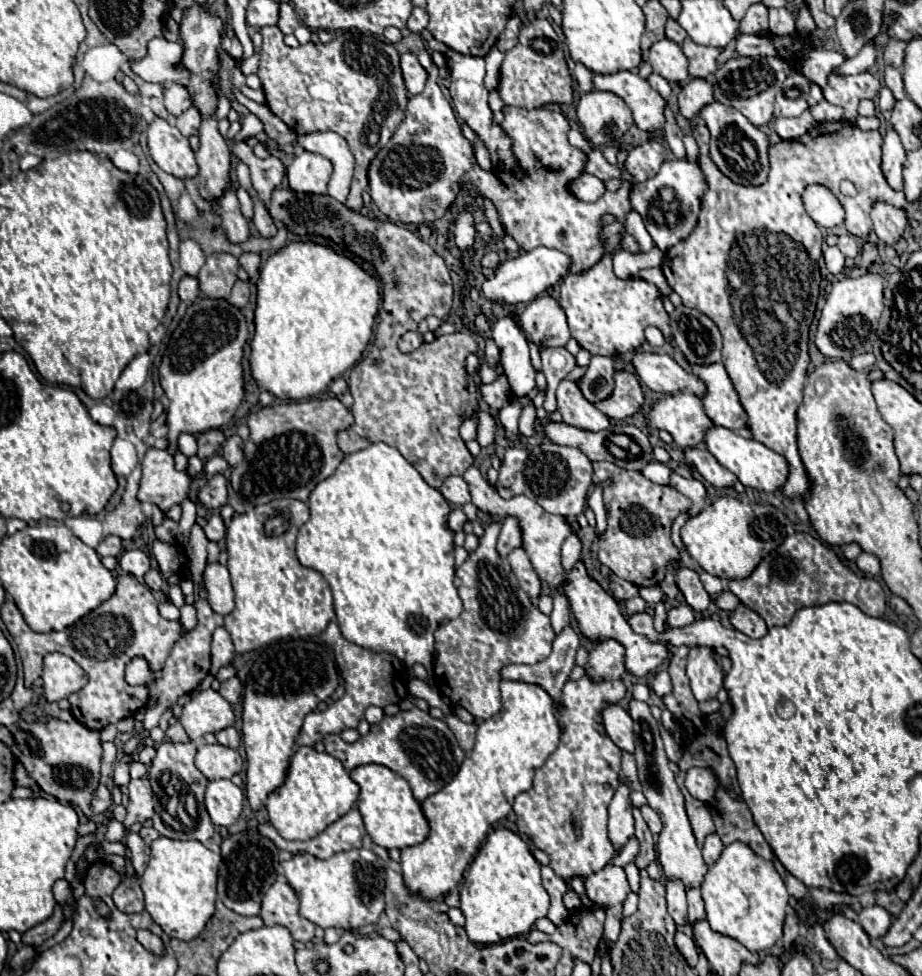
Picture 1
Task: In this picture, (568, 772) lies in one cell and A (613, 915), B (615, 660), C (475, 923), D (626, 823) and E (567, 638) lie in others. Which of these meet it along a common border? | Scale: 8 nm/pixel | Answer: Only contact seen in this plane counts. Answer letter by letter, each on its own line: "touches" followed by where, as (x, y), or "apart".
A: touches (596, 871)
B: touches (601, 678)
C: touches (526, 837)
D: touches (608, 819)
E: touches (562, 689)

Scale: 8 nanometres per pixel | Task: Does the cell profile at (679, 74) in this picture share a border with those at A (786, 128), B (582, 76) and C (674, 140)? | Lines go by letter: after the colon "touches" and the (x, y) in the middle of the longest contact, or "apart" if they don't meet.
A: apart
B: apart
C: apart

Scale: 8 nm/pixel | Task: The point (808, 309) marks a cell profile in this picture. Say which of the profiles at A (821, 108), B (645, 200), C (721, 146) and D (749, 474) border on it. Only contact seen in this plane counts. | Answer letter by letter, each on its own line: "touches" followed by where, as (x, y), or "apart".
A: touches (829, 120)
B: touches (699, 210)
C: touches (721, 170)
D: touches (781, 455)

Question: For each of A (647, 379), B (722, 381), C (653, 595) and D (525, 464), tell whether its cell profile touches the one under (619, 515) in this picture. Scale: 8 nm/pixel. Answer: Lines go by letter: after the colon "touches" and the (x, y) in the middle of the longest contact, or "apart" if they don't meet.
A: apart
B: apart
C: touches (648, 586)
D: touches (592, 473)

